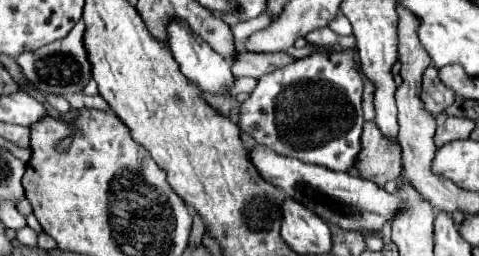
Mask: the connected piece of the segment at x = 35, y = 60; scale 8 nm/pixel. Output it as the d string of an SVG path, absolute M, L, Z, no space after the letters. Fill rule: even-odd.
M79 22L63 40L45 44L33 52L23 52L17 56L17 64L31 84L35 84L45 94L75 94L83 92L85 84L91 80L91 64L87 62L87 52L83 50L83 22Z

